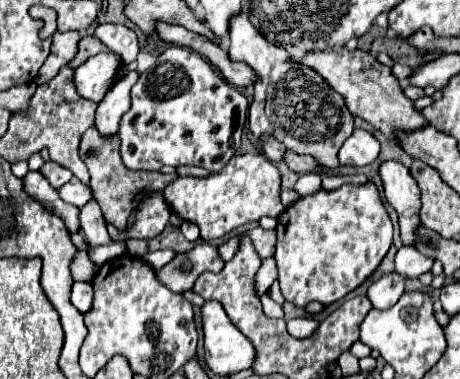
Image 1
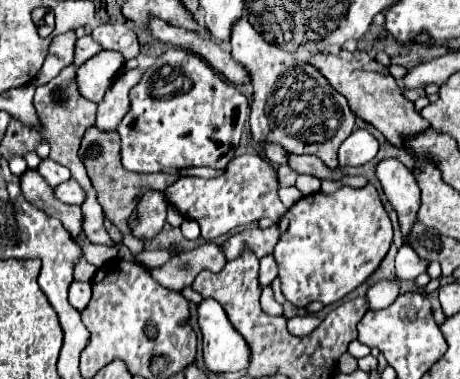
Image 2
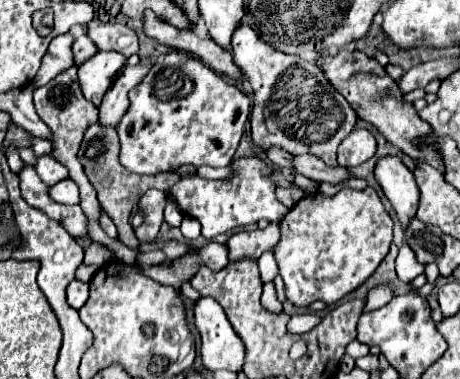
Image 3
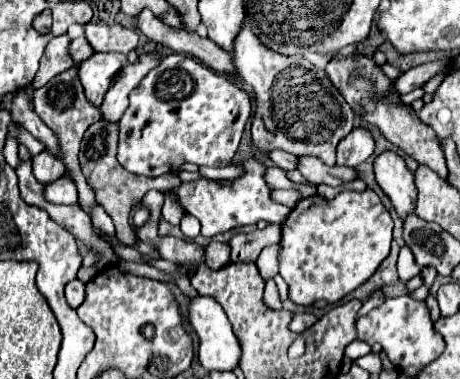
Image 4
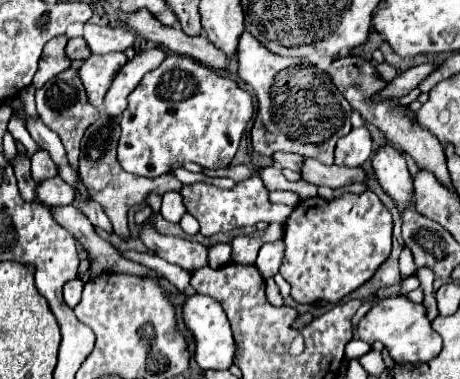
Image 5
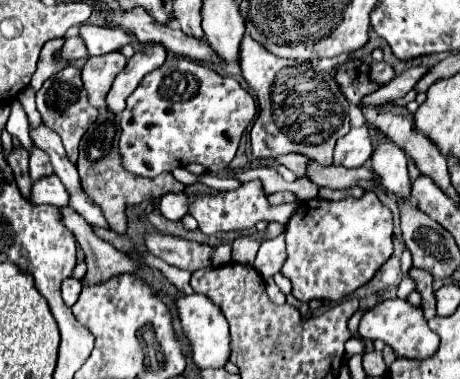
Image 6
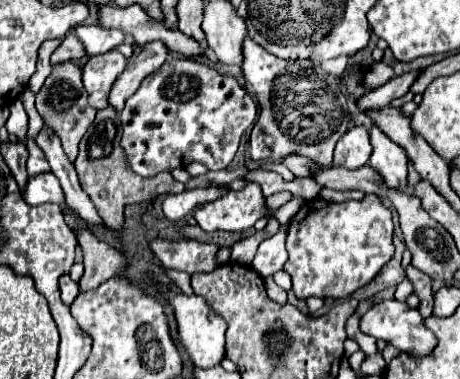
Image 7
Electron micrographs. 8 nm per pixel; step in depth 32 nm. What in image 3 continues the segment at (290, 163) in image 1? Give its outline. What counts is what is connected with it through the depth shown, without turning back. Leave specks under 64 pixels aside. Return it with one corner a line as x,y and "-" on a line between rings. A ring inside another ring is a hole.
312,154
294,156
292,168
294,168
298,174
304,174
304,176
308,176
308,178
312,178
312,180
330,182
330,184
340,184
342,180
346,180
346,178
350,176
346,168
342,168
342,166
330,168
330,166
326,166
320,158
316,158
316,156
312,156

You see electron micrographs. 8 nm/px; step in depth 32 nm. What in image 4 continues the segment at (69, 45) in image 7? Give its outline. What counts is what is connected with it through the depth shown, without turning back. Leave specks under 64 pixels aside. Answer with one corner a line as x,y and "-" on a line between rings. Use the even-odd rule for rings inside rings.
80,36
80,38
72,40
72,44
70,44
70,54
72,54
72,60
74,60
76,64
80,64
80,62
88,60
88,58
94,54
94,48
92,48
90,42
86,40
86,36

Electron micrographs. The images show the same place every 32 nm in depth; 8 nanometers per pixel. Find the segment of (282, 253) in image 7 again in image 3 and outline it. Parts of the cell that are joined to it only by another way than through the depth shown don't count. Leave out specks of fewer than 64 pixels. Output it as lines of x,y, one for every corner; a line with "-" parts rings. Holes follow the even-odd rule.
264,252
260,258
258,258
258,266
260,266
260,280
266,284
266,282
272,282
278,274
278,264
276,264
276,258
274,258
274,252

